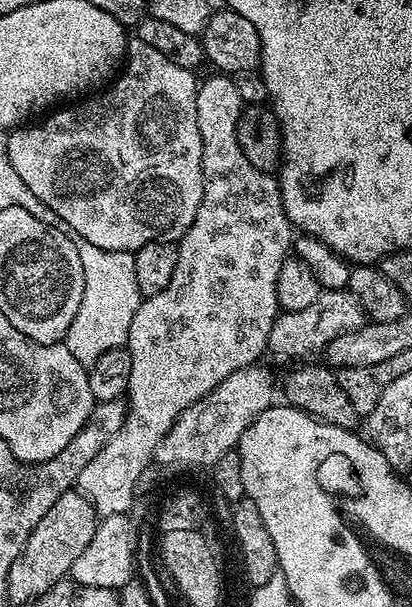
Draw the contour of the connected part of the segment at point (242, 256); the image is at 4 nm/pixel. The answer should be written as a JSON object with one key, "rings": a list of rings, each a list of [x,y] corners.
{"rings":[[[218,72],[212,73],[212,75],[212,78],[207,78],[204,82],[202,79],[197,86],[197,128],[201,134],[201,148],[203,149],[201,204],[197,208],[197,216],[193,220],[193,224],[189,224],[189,228],[177,243],[179,251],[177,252],[177,268],[173,268],[173,280],[169,280],[167,287],[163,291],[157,292],[157,296],[143,298],[133,316],[133,324],[129,324],[129,336],[125,348],[132,357],[132,371],[129,372],[125,393],[127,415],[123,417],[121,428],[117,428],[113,440],[109,440],[109,444],[105,444],[105,448],[101,448],[101,452],[97,452],[97,456],[93,456],[93,460],[89,460],[89,464],[85,464],[85,468],[81,468],[81,476],[77,483],[78,494],[92,505],[100,519],[108,518],[111,514],[127,514],[130,511],[130,506],[135,502],[135,478],[141,477],[146,472],[147,465],[152,465],[156,446],[159,446],[163,437],[169,432],[169,428],[173,428],[179,414],[185,412],[185,408],[189,408],[209,392],[213,392],[213,388],[217,388],[217,384],[221,384],[221,380],[225,380],[225,376],[233,376],[233,372],[237,372],[241,368],[256,365],[262,359],[259,357],[268,353],[269,328],[273,328],[275,319],[281,313],[277,300],[277,272],[281,272],[284,258],[292,253],[293,227],[291,221],[285,216],[278,181],[268,171],[253,168],[253,164],[249,164],[249,160],[245,160],[245,156],[241,152],[239,126],[245,114],[245,103],[238,95],[234,81]]]}

